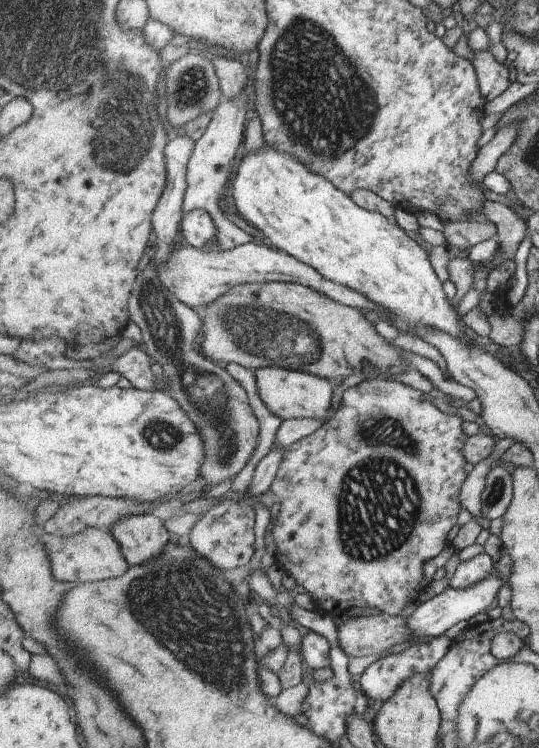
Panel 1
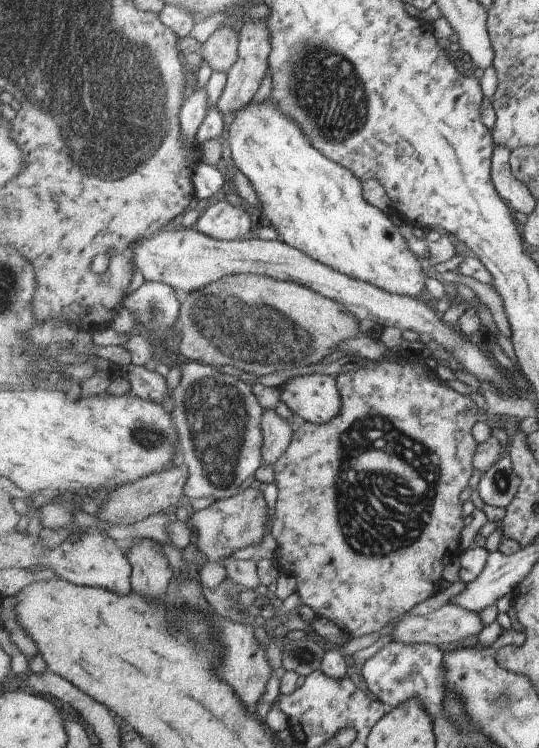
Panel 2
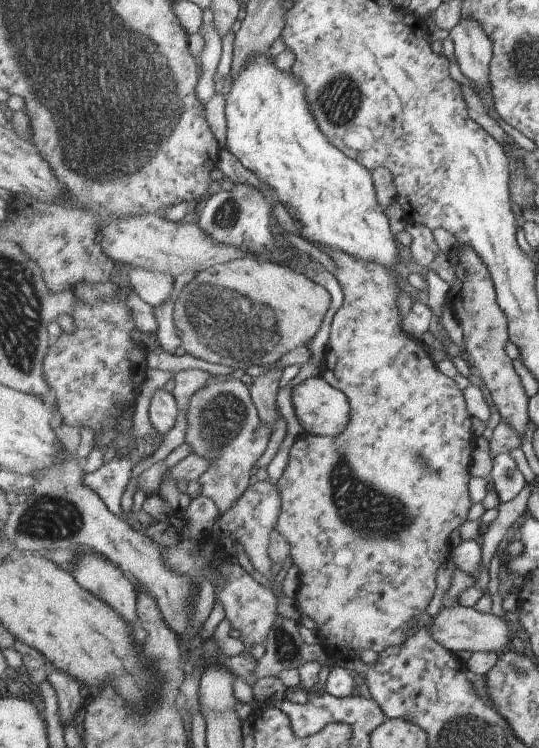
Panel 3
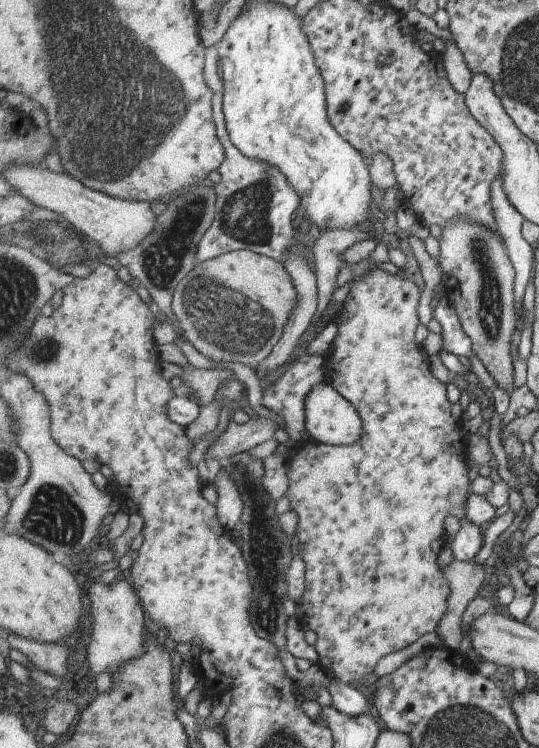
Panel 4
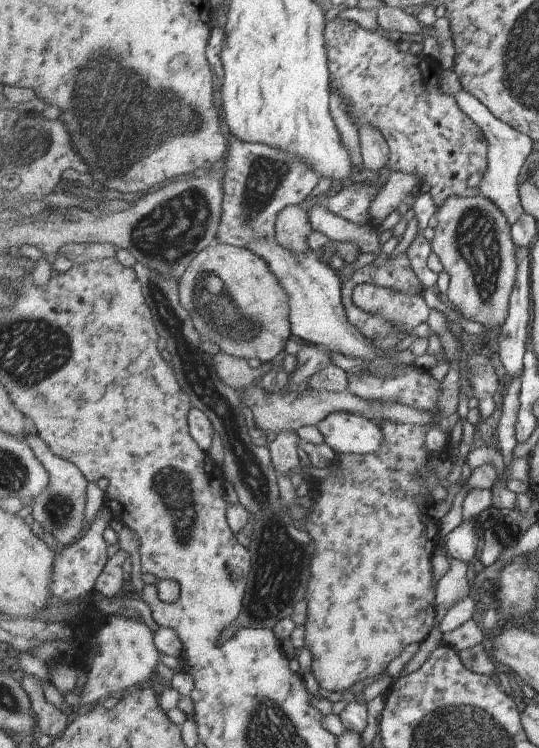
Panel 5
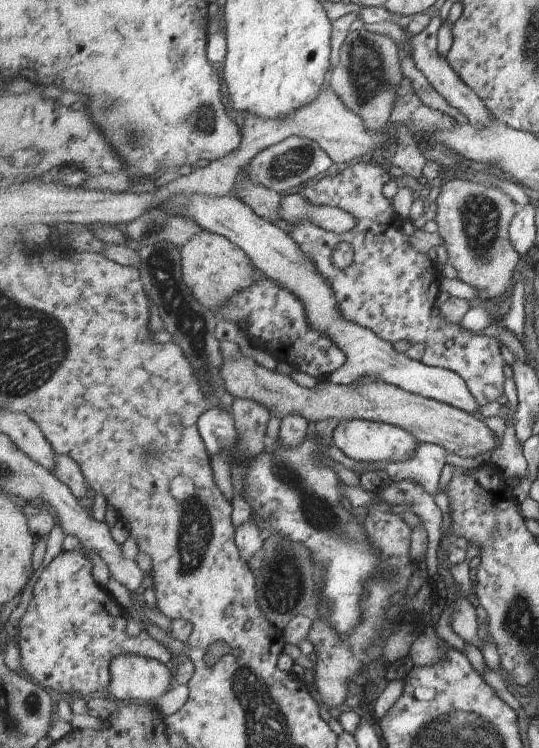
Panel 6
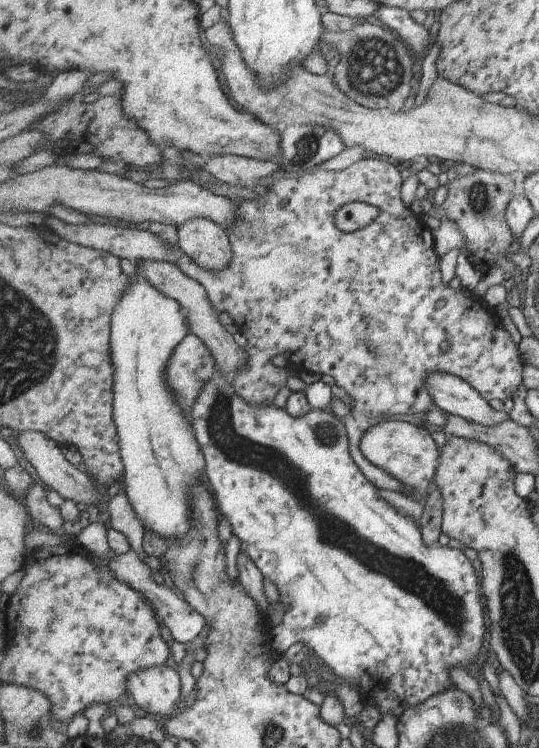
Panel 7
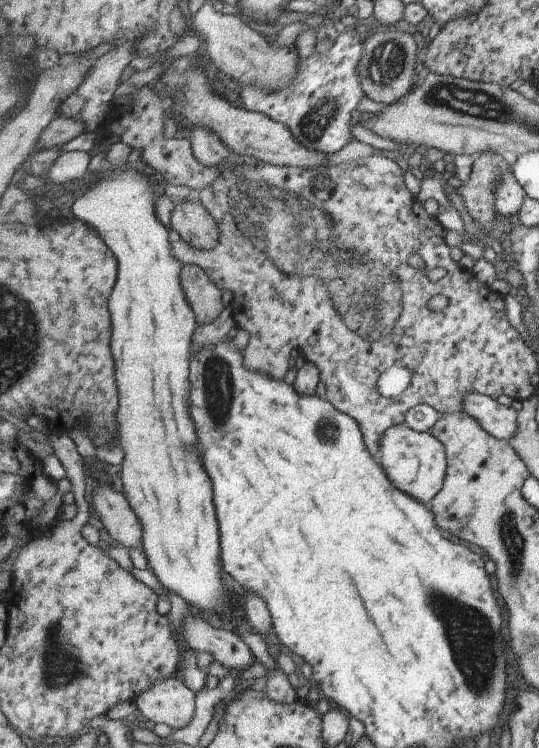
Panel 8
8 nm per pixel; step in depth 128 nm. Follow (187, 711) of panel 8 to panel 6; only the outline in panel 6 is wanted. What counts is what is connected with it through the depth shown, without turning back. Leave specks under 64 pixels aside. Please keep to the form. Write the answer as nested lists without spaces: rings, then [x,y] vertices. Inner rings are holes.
[[[133,653],[118,654],[110,664],[112,681],[107,688],[107,695],[115,697],[119,703],[135,701],[154,704],[171,686],[173,674],[170,669],[169,664],[166,665],[153,657]]]

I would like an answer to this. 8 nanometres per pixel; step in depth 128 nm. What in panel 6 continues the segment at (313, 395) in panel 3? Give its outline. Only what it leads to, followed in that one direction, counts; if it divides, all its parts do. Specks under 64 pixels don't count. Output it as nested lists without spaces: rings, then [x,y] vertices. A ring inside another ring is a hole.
[[[345,419],[339,421],[333,430],[333,444],[355,461],[392,460],[392,462],[396,462],[409,460],[415,456],[411,456],[411,454],[413,454],[417,443],[419,442],[416,437],[404,428],[379,421]]]

